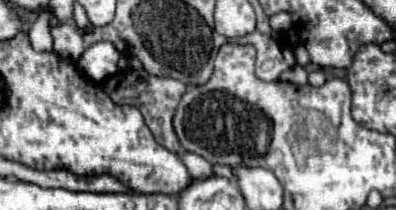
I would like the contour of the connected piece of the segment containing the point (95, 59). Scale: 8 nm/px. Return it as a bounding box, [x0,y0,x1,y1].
[78,42,120,84]

